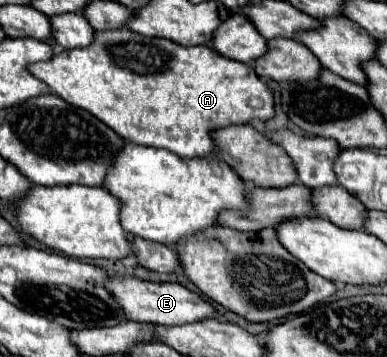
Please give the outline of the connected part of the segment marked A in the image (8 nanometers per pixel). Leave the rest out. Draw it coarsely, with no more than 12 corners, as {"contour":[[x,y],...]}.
{"contour":[[126,27],[28,65],[122,139],[182,157],[266,121],[252,65]]}

